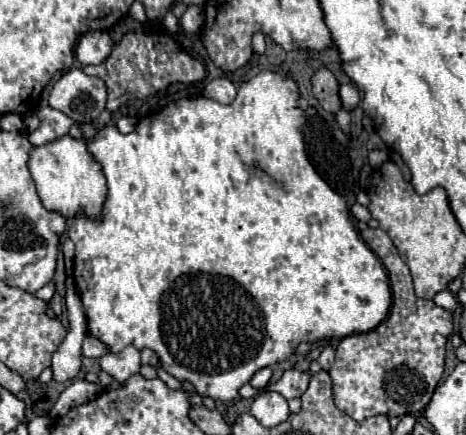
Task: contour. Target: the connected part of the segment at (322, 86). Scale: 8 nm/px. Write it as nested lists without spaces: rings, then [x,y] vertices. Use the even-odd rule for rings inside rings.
[[[329,68],[315,70],[315,74],[311,78],[311,86],[313,86],[313,94],[319,100],[321,108],[325,108],[327,112],[333,112],[333,114],[341,108],[339,82]]]

